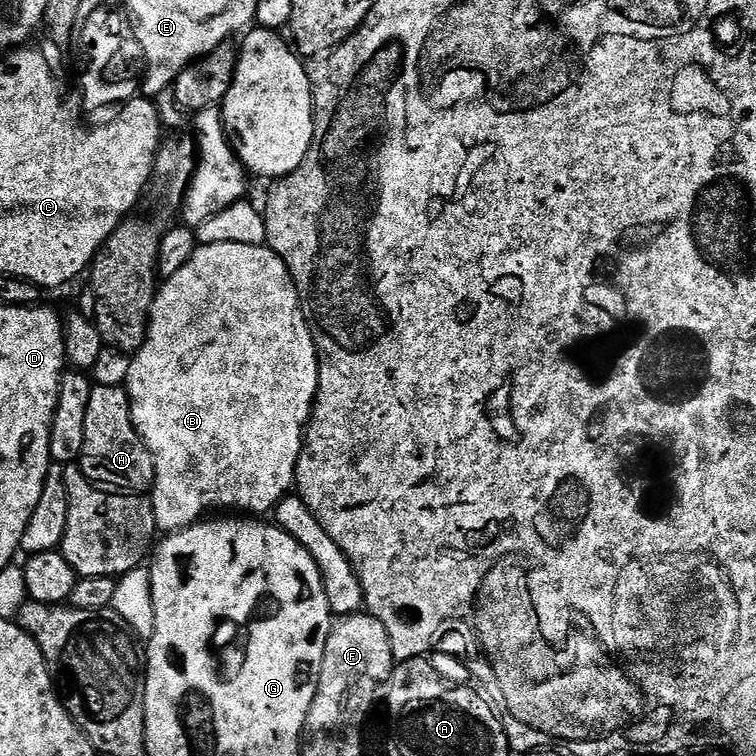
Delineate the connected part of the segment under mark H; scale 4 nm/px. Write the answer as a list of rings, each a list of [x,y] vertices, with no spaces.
[[[89,415],[85,426],[84,449],[80,452],[78,467],[93,484],[125,494],[151,493],[156,481],[154,458],[127,415]]]

